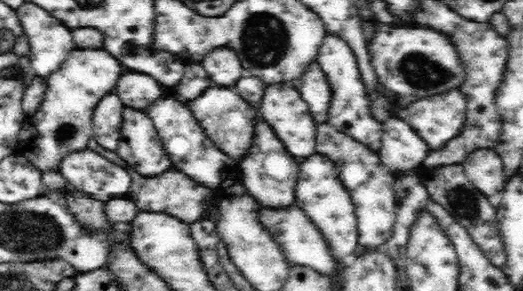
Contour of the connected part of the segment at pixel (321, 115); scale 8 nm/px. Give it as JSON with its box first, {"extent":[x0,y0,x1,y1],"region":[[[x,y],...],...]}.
{"extent":[291,61,331,122],"region":[[[317,61],[309,72],[300,74],[301,78],[296,77],[295,82],[291,82],[295,89],[299,91],[303,100],[307,100],[309,108],[311,108],[311,116],[315,116],[315,122],[323,122],[327,120],[327,108],[330,108],[331,91],[327,82],[326,75],[321,72],[321,67]]]}

